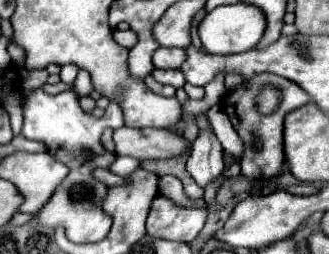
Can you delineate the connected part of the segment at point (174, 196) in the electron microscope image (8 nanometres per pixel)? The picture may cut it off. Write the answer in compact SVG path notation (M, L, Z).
M165 175L159 178L159 191L163 196L173 200L173 202L180 206L206 208L203 198L191 200L186 197L182 182L173 175Z

